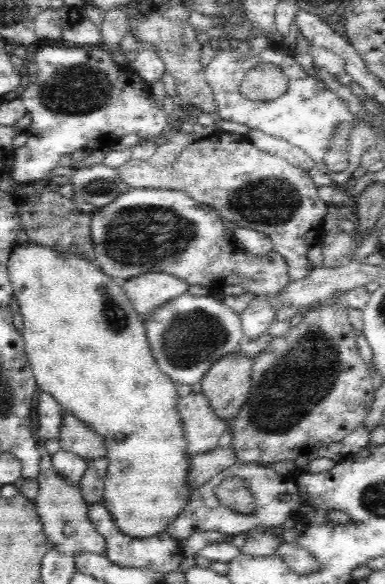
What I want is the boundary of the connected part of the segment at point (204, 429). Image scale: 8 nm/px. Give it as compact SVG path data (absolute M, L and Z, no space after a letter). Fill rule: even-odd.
M192 392L181 397L178 405L190 457L217 447L228 425L212 411L208 398L201 392Z

